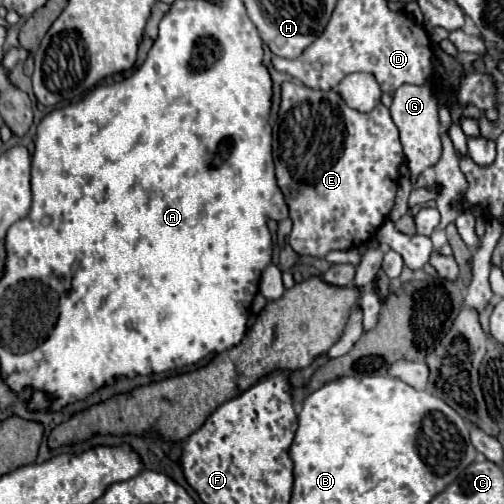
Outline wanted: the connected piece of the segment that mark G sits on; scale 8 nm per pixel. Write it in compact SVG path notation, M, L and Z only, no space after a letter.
M403 85L395 91L393 103L391 103L391 117L393 123L399 129L401 145L405 151L405 157L409 159L409 169L411 169L411 181L415 183L417 175L433 167L439 157L441 157L441 139L439 139L439 117L437 117L437 95L433 85Z

